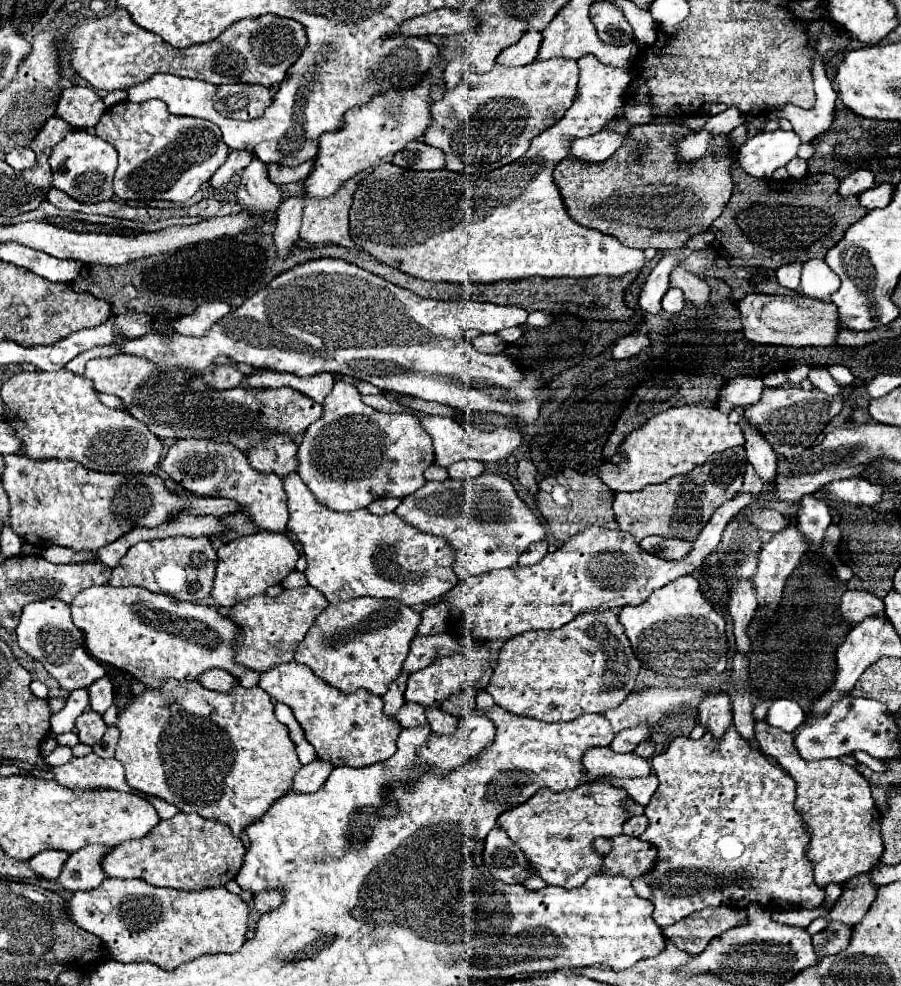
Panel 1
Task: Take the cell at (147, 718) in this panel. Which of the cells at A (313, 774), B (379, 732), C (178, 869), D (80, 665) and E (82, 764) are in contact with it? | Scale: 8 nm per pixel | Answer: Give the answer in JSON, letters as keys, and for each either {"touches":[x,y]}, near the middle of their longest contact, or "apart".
{"A":{"touches":[293,777]},"B":{"touches":[266,692]},"C":{"touches":[212,819]},"D":"apart","E":{"touches":[124,772]}}

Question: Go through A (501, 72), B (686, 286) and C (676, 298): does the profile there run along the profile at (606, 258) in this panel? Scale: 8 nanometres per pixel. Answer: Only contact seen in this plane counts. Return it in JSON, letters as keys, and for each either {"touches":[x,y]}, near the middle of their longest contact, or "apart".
{"A":{"touches":[544,129]},"B":"apart","C":"apart"}

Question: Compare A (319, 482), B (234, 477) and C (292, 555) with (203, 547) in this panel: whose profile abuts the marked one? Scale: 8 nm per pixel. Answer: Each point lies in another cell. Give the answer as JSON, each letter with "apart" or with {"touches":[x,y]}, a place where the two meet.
{"A":"apart","B":"apart","C":{"touches":[214,571]}}

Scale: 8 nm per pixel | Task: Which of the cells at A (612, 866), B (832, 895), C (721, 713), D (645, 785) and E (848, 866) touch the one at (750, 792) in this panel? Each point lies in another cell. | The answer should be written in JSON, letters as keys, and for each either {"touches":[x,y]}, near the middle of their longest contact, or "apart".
{"A":{"touches":[655,862]},"B":{"touches":[824,899]},"C":{"touches":[721,736]},"D":{"touches":[655,788]},"E":{"touches":[795,811]}}

